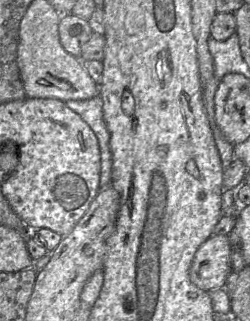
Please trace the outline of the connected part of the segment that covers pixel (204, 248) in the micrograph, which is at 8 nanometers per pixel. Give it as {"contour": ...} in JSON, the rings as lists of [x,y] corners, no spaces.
{"contour":[[[212,235],[196,250],[189,268],[190,281],[203,291],[225,288],[231,273],[232,247],[228,235]]]}

